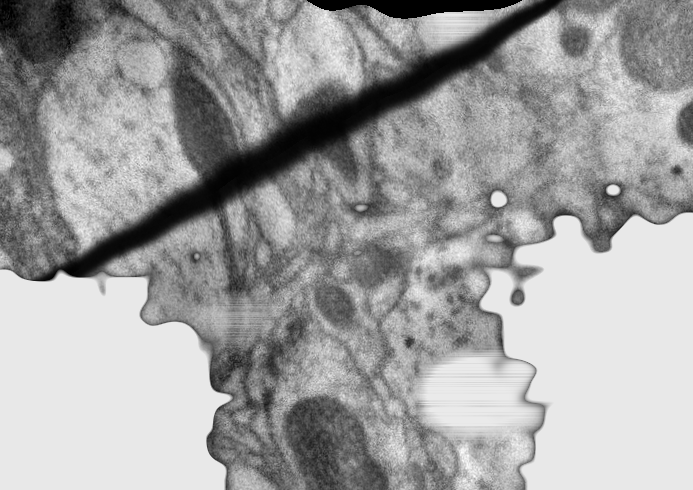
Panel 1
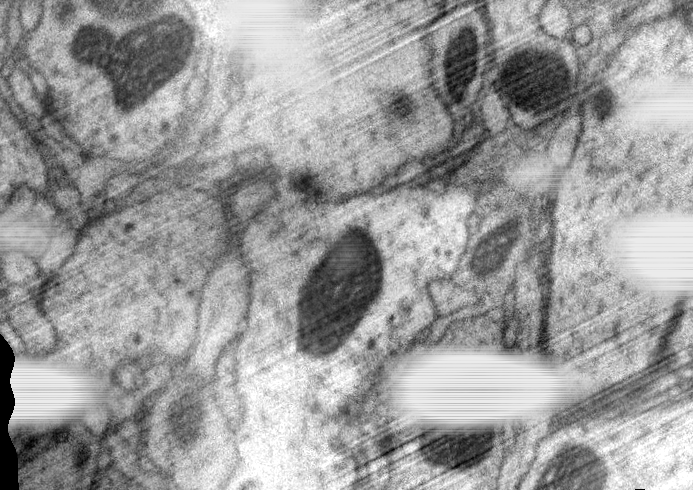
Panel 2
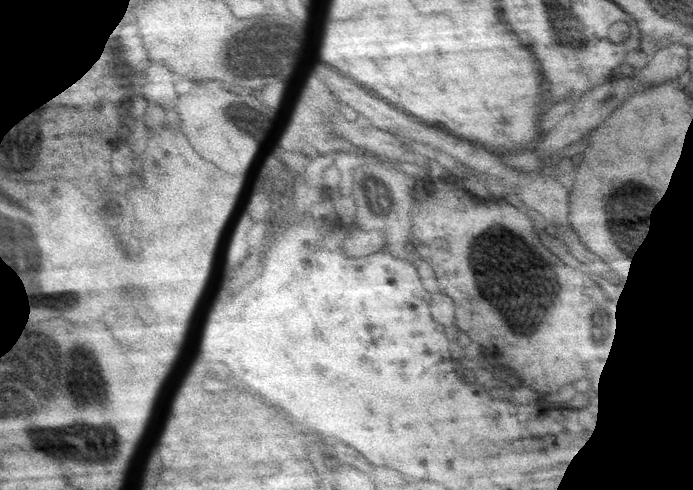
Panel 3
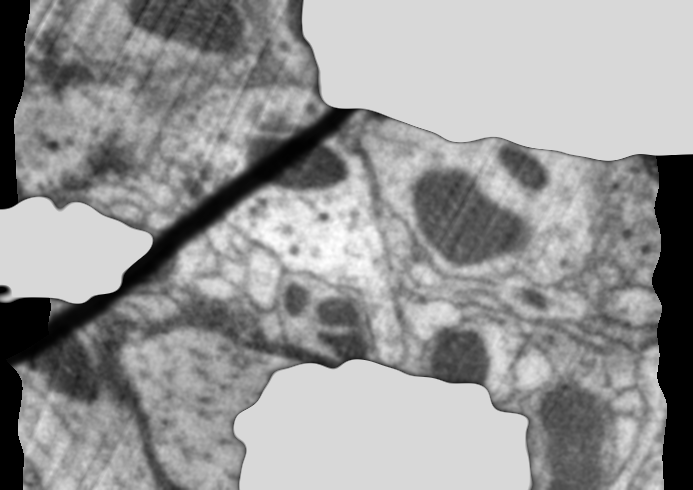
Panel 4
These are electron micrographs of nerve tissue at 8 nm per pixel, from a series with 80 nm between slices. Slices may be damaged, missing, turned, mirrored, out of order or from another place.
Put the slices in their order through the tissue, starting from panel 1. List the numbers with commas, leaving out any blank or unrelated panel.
1, 3, 2, 4

